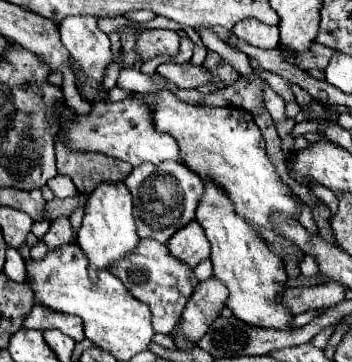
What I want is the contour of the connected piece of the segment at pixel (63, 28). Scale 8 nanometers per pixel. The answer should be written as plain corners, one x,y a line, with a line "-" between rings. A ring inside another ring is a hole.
70,16
58,28
62,44
74,60
74,68
84,72
76,80
90,80
102,88
104,72
112,62
112,50
108,36
98,30
94,16

